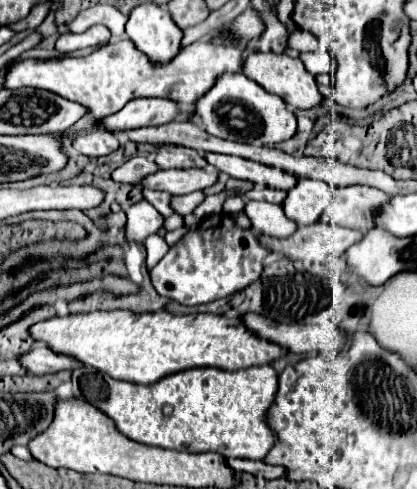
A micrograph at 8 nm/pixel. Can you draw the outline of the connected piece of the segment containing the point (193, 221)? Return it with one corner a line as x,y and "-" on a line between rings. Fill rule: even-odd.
225,189
219,194
207,196
202,204
200,204
191,214
184,217
184,225
198,225
208,216
221,214
223,211
222,204
227,198
234,196
234,194
236,194
236,190

